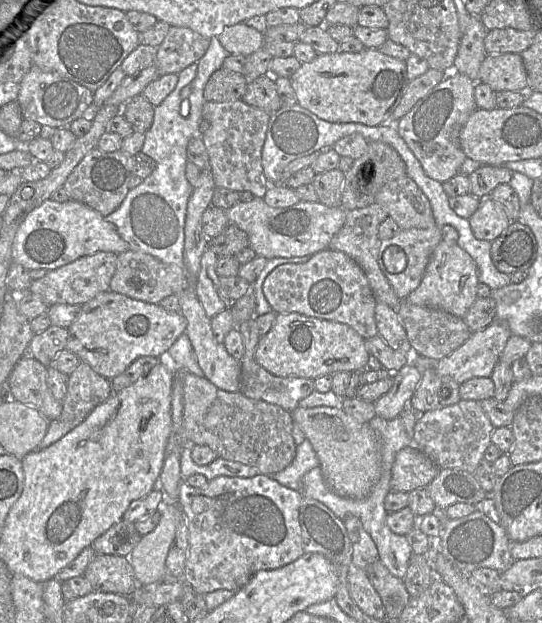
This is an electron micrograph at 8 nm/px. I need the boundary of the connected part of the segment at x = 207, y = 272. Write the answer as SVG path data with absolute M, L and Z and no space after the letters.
M207 247L201 257L200 271L193 281L193 291L209 318L230 309L233 302L223 291L216 272L217 261L218 256Z

